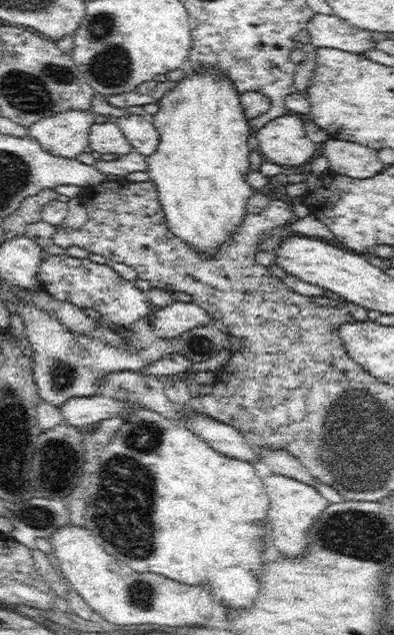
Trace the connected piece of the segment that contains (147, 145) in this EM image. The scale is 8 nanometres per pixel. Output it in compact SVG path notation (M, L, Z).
M145 112L142 116L120 116L117 120L134 150L147 158L157 149L159 134L154 127L154 116Z

